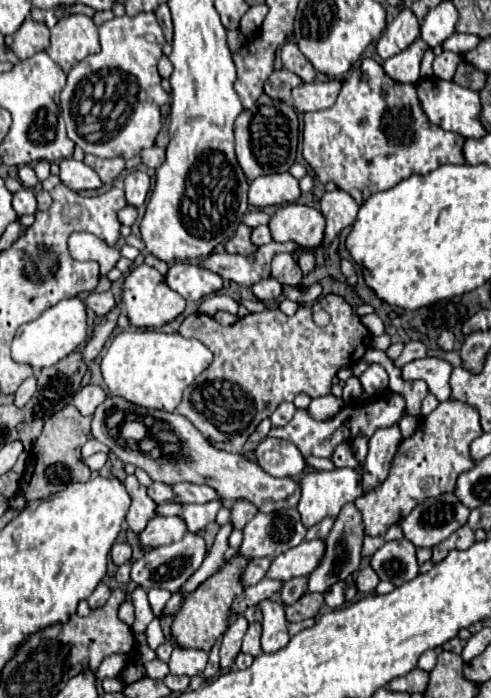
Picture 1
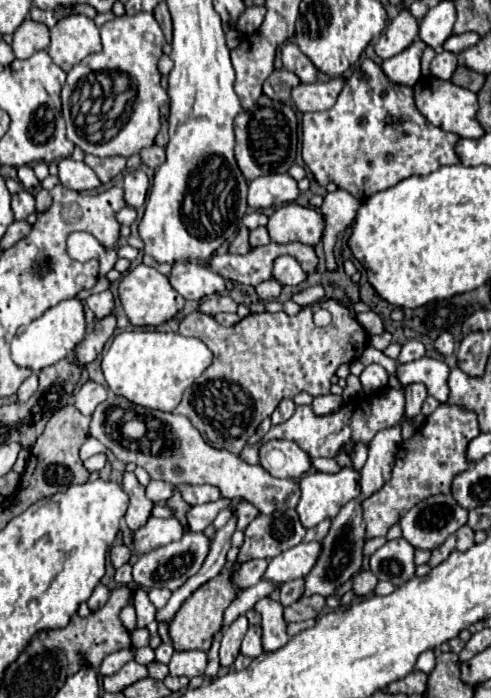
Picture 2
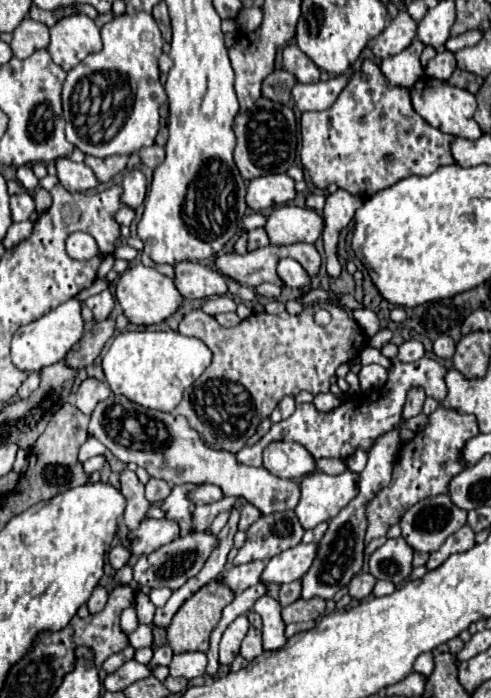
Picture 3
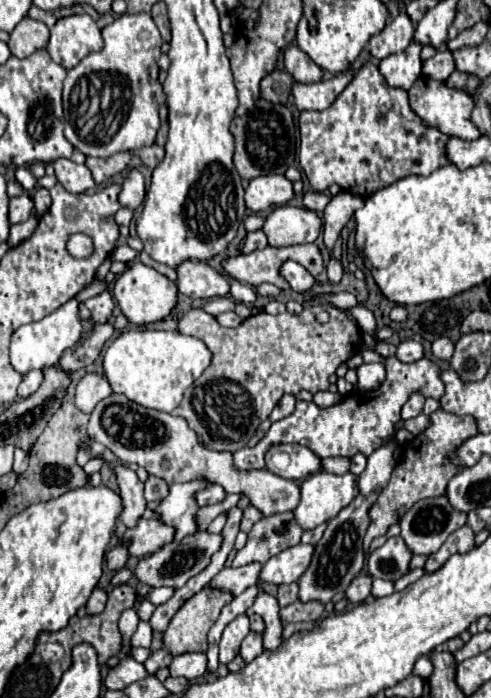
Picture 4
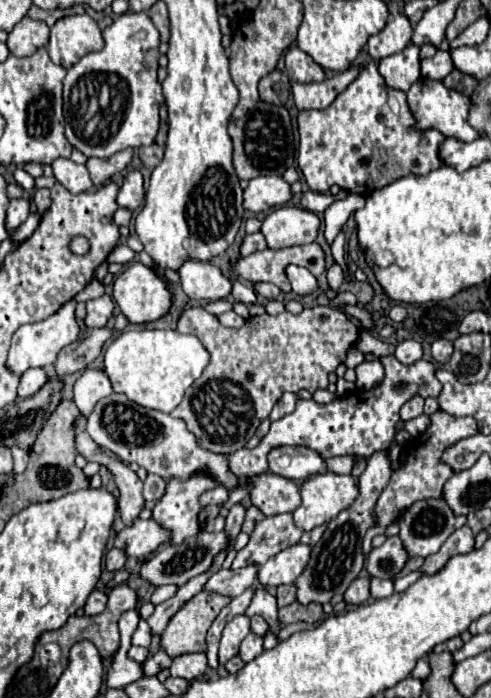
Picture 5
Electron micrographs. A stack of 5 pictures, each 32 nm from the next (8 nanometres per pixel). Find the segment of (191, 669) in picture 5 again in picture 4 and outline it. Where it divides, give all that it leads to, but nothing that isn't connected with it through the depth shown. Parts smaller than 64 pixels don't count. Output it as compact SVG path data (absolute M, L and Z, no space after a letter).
M186 652L180 656L174 656L170 664L170 676L182 676L182 678L198 678L206 672L206 654L202 652Z

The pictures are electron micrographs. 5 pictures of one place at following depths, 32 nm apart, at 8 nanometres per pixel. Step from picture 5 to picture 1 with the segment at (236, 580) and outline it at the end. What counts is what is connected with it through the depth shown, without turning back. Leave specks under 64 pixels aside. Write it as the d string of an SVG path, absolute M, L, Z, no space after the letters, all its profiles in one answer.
M254 558L254 560L250 560L250 564L246 566L246 570L244 570L244 574L242 574L244 586L258 584L258 582L266 576L270 564L272 564L272 558Z

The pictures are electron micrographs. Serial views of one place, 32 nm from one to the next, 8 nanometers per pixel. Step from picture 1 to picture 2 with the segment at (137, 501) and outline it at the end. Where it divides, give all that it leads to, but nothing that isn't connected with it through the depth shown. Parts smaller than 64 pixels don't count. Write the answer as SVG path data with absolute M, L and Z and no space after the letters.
M132 472L124 474L122 486L124 486L124 492L130 496L130 506L128 506L124 520L130 530L142 528L148 522L148 518L152 516L154 502L146 496L146 488L136 480L136 476Z

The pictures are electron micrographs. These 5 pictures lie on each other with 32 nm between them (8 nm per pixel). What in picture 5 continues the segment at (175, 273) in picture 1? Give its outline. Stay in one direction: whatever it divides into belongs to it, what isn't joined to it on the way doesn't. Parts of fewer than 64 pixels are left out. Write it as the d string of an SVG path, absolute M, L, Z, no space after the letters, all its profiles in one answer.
M188 260L180 266L178 274L180 274L180 288L192 300L218 300L230 296L232 290L230 280L220 272L220 268L208 262Z

